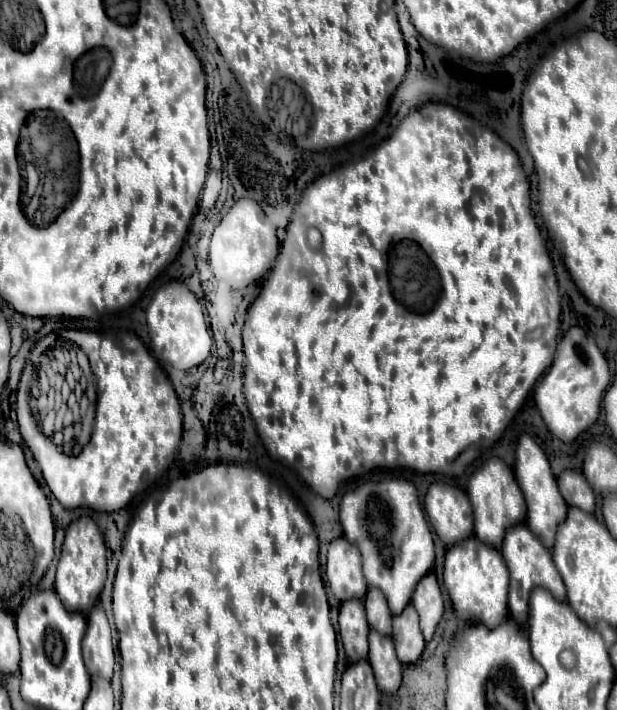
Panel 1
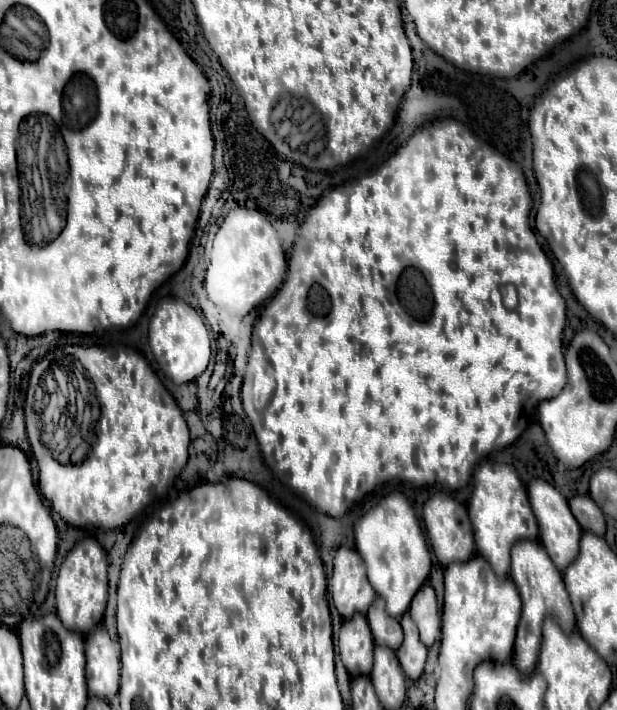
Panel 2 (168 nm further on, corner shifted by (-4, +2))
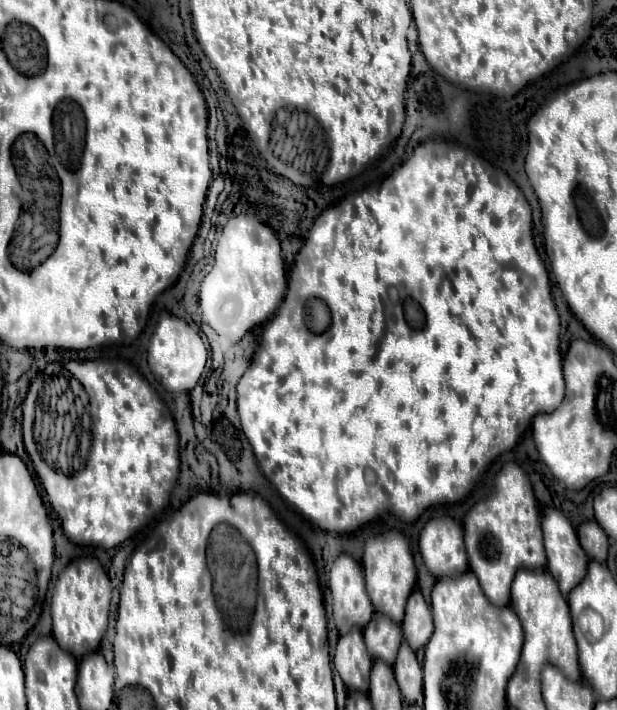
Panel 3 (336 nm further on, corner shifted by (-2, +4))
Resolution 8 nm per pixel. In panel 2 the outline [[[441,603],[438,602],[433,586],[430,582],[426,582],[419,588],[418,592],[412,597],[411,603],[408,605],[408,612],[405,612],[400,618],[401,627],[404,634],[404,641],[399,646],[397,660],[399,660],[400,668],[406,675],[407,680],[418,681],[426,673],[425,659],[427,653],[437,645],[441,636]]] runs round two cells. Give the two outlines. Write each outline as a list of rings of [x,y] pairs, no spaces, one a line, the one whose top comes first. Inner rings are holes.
[[[426,582],[419,588],[408,605],[411,619],[419,630],[420,640],[428,649],[437,645],[441,636],[441,603],[438,602],[433,586]]]
[[[405,612],[400,618],[401,627],[404,634],[404,641],[399,646],[397,660],[400,668],[406,675],[407,680],[418,681],[426,673],[425,659],[430,649],[421,642],[419,630],[411,619],[409,612]]]

